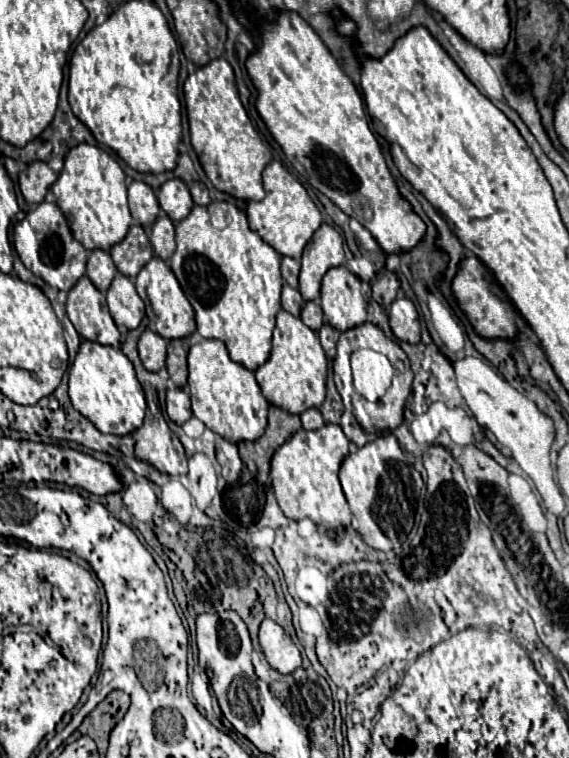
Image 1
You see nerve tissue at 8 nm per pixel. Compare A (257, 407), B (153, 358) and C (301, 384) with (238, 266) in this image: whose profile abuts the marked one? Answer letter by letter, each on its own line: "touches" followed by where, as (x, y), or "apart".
A: touches (228, 352)
B: apart
C: touches (271, 340)

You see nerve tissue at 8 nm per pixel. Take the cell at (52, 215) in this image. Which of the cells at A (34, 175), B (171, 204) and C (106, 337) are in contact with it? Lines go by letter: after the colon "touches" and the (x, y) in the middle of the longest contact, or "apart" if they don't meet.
A: touches (37, 203)
B: apart
C: touches (75, 283)

